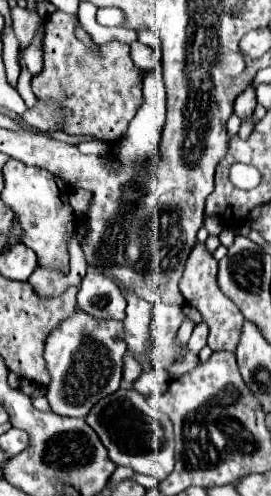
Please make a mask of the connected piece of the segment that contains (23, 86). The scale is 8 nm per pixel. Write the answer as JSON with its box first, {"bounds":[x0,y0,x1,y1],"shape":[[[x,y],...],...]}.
{"bounds":[17,48,37,110],"shape":[[[21,48],[21,58],[19,58],[19,64],[21,64],[21,76],[19,76],[19,82],[17,82],[17,92],[21,94],[21,98],[25,100],[27,108],[31,110],[31,108],[35,108],[37,100],[35,100],[35,94],[31,92],[31,72],[27,72],[27,68],[25,68],[25,62],[23,62],[23,50],[25,50],[25,48]]]}

